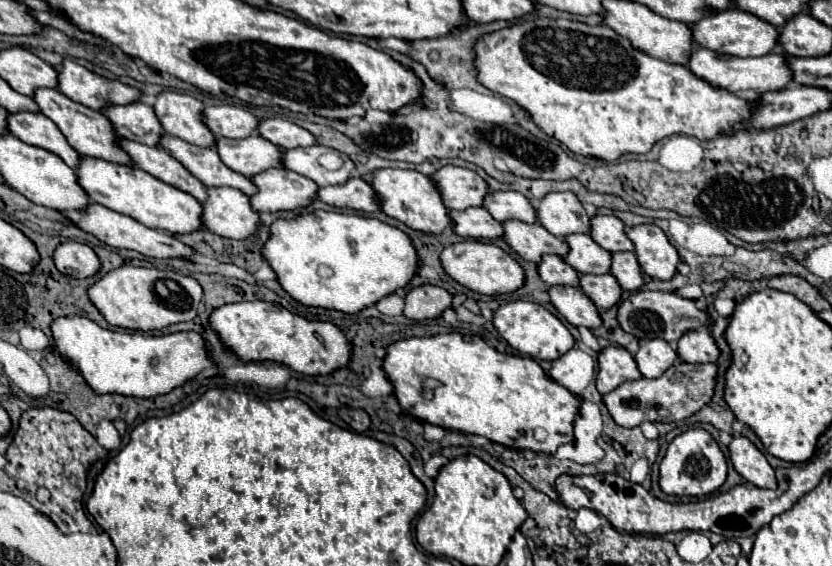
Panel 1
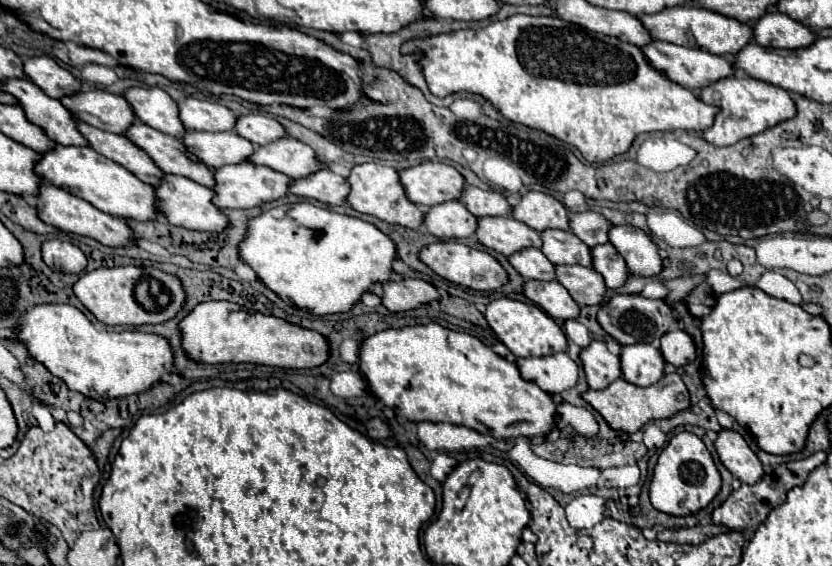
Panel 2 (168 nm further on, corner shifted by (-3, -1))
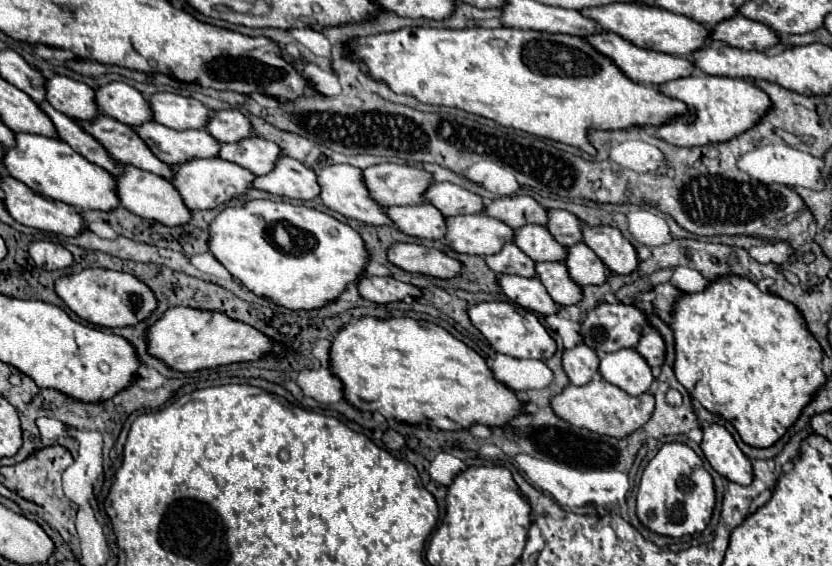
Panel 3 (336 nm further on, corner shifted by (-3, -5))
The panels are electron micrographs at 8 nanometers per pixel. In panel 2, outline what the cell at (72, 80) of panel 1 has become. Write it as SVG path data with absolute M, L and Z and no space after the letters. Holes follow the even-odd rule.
M37 56L23 62L23 72L27 80L37 84L47 96L61 98L79 90L79 80L71 72L63 70L53 58Z

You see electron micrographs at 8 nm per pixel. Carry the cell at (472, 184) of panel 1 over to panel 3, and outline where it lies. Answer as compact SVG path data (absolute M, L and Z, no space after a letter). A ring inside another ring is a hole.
M379 164L363 170L371 196L385 206L425 204L425 192L433 186L433 174L407 164Z

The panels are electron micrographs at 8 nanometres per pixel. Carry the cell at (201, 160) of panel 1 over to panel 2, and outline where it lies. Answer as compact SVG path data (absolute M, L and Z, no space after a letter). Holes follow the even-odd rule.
M139 120L133 122L123 136L129 138L135 146L139 146L143 152L147 152L147 156L151 156L155 166L159 166L163 172L185 176L209 188L215 184L213 170L207 168L203 162L195 160L187 152L187 148L183 148L181 140L167 136L147 124L141 124Z

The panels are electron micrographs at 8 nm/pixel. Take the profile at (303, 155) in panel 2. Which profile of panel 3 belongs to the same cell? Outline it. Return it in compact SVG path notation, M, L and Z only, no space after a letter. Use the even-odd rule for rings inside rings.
M251 136L251 140L241 140L239 144L221 144L219 152L219 158L235 162L257 176L271 172L281 156L283 152L275 142L259 136Z

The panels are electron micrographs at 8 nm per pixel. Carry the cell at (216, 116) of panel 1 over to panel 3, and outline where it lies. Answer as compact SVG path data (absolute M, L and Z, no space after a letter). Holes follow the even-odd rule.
M157 92L149 98L149 102L153 108L153 120L173 130L205 128L211 120L209 108L195 98L185 98L171 92Z

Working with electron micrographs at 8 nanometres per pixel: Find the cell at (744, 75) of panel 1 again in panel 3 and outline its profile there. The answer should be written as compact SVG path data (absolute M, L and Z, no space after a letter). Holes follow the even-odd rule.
M613 32L587 36L587 40L591 40L591 44L595 44L595 48L597 48L599 52L603 52L605 56L611 56L611 58L615 60L615 64L619 64L619 68L623 68L623 72L627 72L627 76L631 76L631 80L635 80L635 82L659 86L659 84L667 84L667 82L677 80L677 78L693 76L693 70L695 70L695 64L693 64L689 58L671 56L671 54L663 54L663 52L639 48L639 46L635 46L633 42L621 38L619 34L613 34Z

